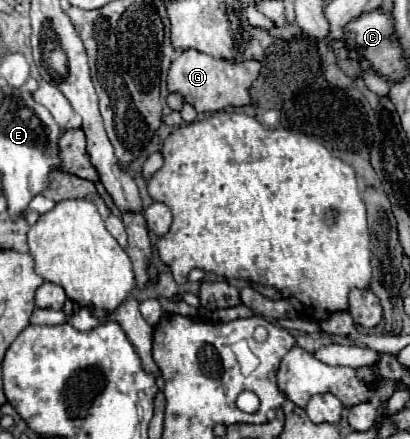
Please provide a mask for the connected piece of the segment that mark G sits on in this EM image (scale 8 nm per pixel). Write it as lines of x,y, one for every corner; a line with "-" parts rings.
194,49
182,51
170,65
168,71
168,91
178,91
184,95
186,103
190,103
198,113
216,113
226,107
242,107
250,103
248,89
252,81
258,77
260,63
258,61
220,61
208,57
206,53
198,53

